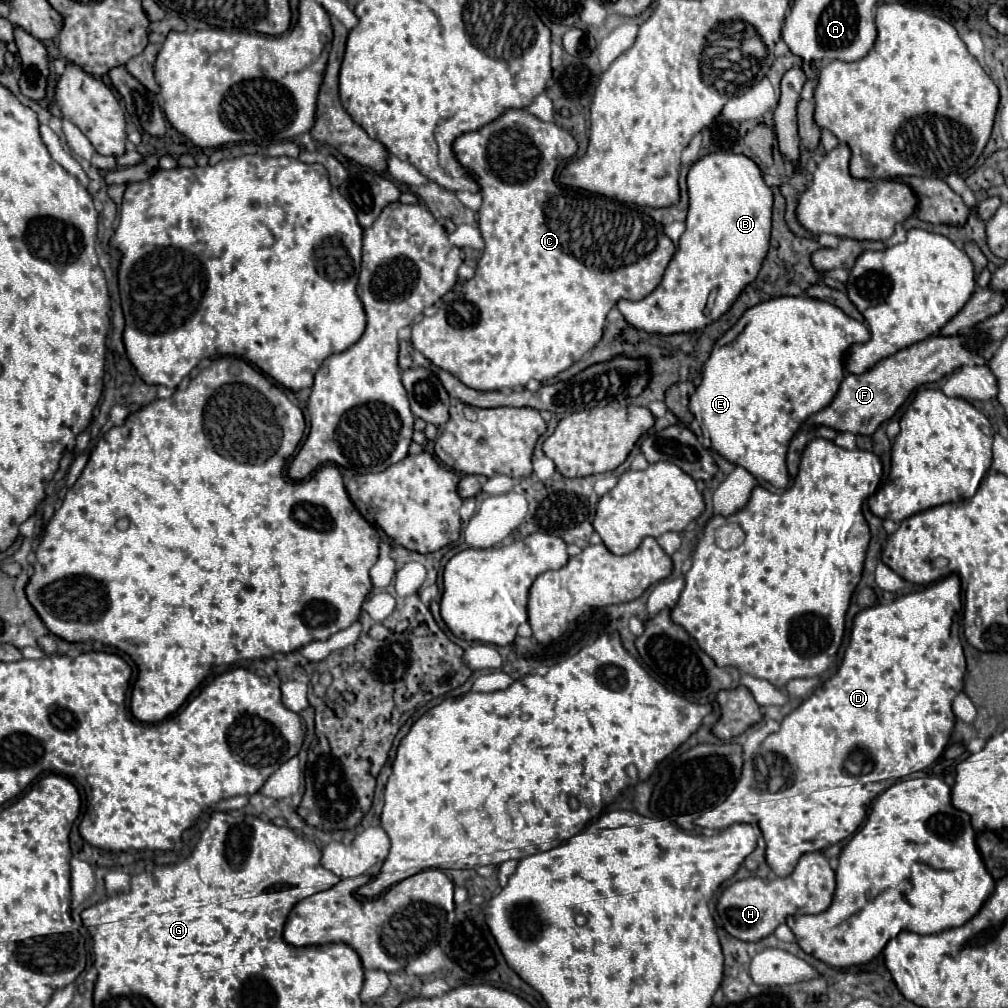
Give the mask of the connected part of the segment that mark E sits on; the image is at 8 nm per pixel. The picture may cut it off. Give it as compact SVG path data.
M783 296L761 302L749 308L739 322L715 342L703 366L703 380L691 396L689 408L693 408L693 414L701 418L709 430L715 452L735 466L747 468L755 478L775 488L785 488L789 484L785 466L789 440L811 414L817 414L833 400L843 380L843 356L847 348L867 340L869 330L865 324L849 318L841 308L829 302L805 296Z

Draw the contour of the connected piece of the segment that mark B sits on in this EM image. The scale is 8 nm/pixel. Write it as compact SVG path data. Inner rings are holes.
M725 152L707 154L691 166L687 174L687 186L689 186L689 212L685 220L687 230L679 238L679 248L665 270L663 282L643 300L617 302L617 308L623 314L623 318L637 330L645 330L651 334L693 332L707 326L709 322L719 320L731 308L731 304L741 294L741 290L755 280L767 256L773 194L771 194L771 188L763 182L761 172L751 158L739 156L739 154L725 154ZM713 288L717 288L715 306L713 306L713 312L705 316L703 314L705 302Z

